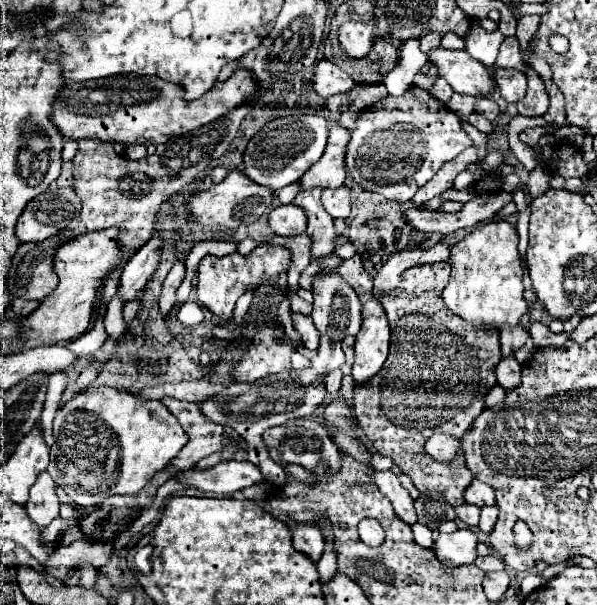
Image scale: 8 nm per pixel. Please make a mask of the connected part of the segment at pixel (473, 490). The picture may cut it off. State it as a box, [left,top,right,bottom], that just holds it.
[464,479,494,507]

